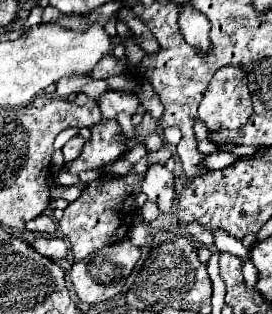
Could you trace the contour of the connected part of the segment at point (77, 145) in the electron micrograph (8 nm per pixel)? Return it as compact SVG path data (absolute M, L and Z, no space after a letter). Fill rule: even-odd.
M73 136L73 138L71 138L65 146L63 146L63 156L65 156L65 162L75 160L75 158L81 154L84 144L85 140L81 138L81 136Z

